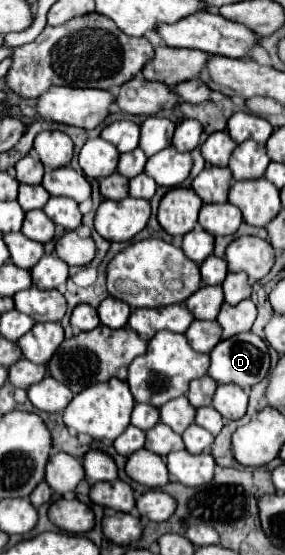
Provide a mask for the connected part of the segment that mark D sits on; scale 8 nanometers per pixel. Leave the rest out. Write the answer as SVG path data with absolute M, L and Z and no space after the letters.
M239 333L217 343L211 351L209 375L217 383L235 383L243 389L263 381L269 371L269 351L255 333Z

